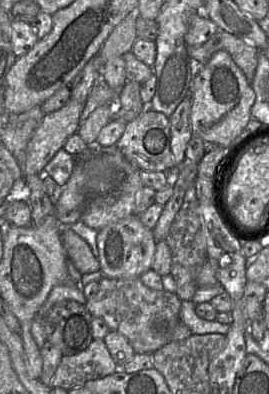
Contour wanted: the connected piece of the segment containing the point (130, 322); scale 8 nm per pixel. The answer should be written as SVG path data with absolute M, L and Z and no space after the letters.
M103 276L99 281L99 292L86 301L86 308L93 317L102 318L110 331L123 335L136 354L153 354L172 342L179 318L182 300L176 293L153 290L145 286L140 278L114 279Z

